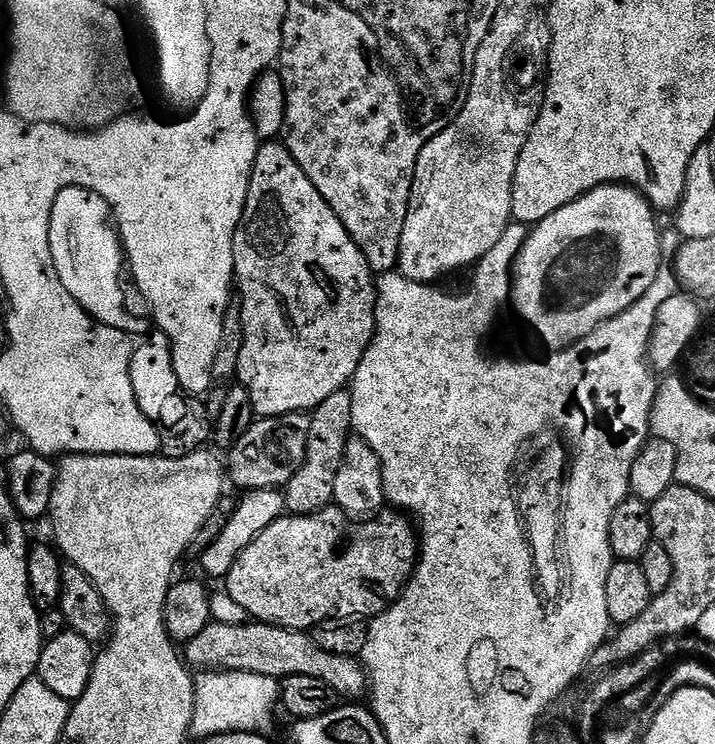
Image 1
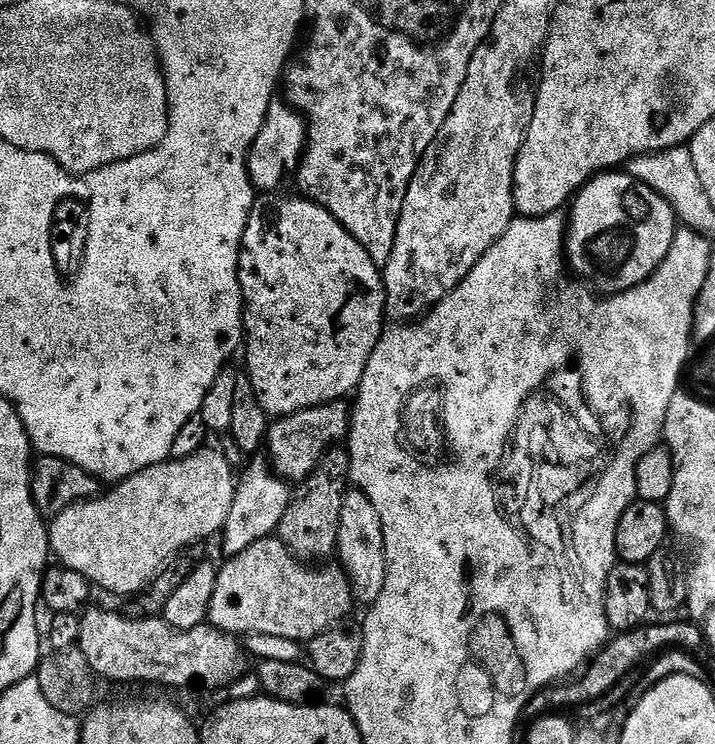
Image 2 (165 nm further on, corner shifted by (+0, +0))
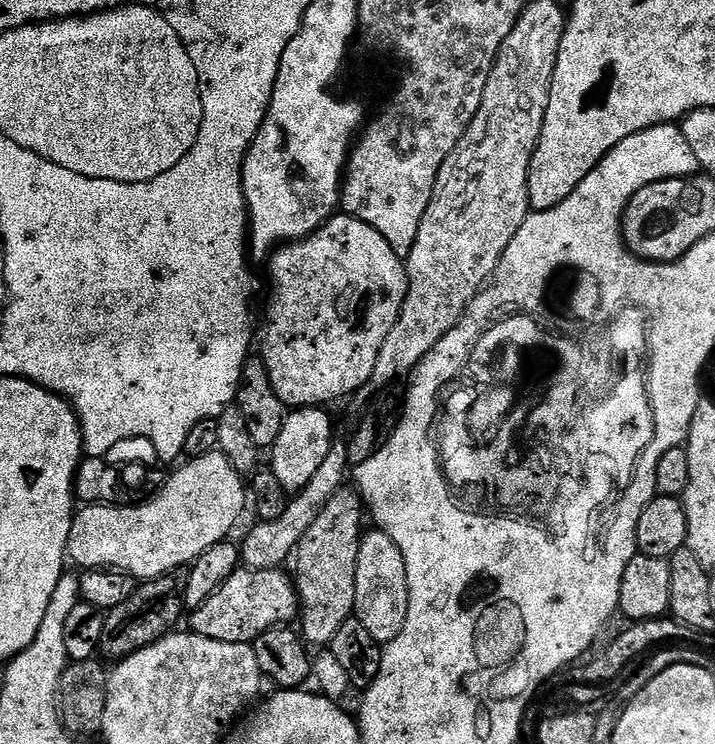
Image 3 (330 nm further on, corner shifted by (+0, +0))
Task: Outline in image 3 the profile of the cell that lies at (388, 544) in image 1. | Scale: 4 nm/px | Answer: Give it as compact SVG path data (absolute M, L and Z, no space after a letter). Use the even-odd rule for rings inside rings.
M276 570L233 572L226 583L216 588L214 594L210 594L210 598L206 598L206 602L202 602L202 606L191 613L191 631L197 636L218 642L251 644L261 634L275 629L279 620L290 619L292 612L294 616L294 588L280 574Z

